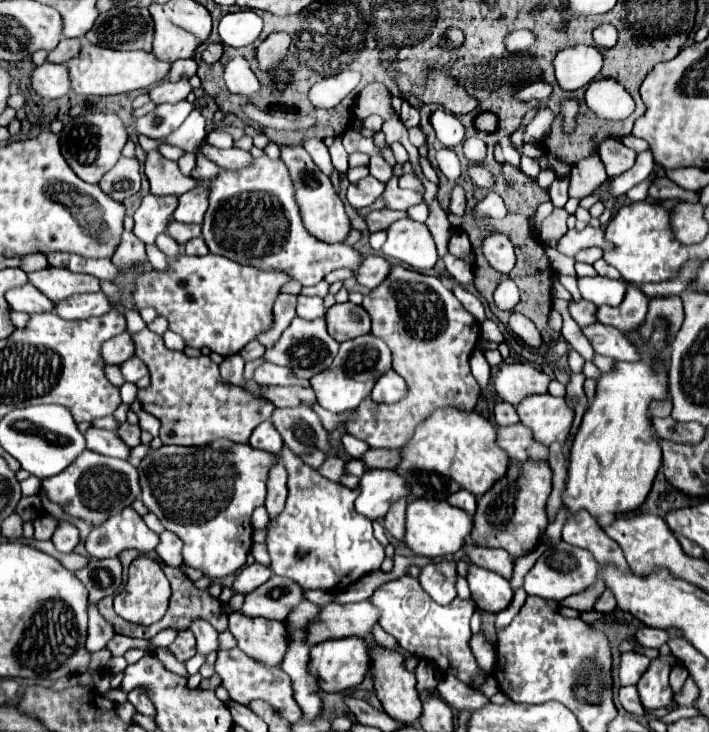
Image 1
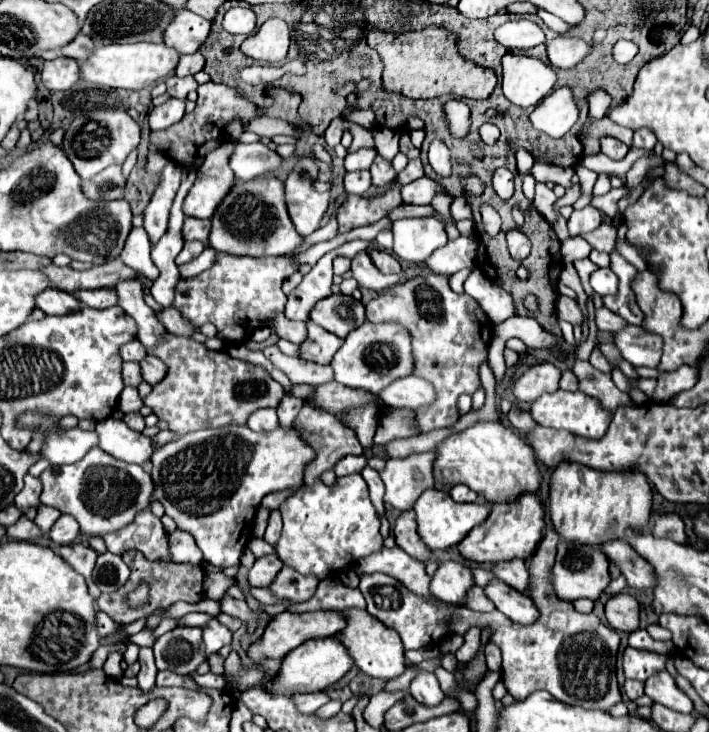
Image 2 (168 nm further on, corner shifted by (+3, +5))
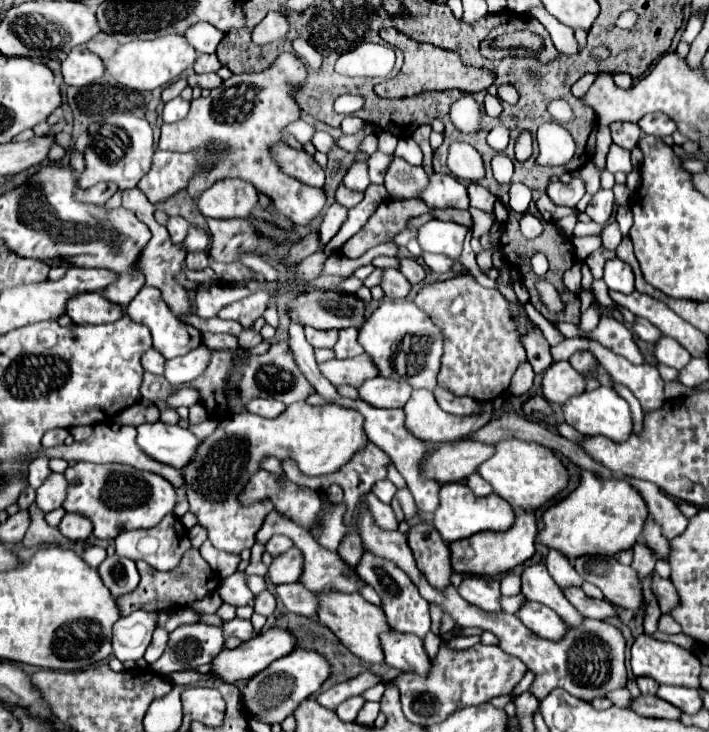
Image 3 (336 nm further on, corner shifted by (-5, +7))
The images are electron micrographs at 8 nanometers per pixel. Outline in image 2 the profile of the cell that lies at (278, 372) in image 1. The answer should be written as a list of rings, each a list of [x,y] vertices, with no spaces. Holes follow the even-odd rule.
[[[266,346],[264,350],[264,356],[270,358],[280,370],[286,372],[286,376],[294,382],[294,384],[326,384],[326,382],[332,382],[334,380],[334,374],[332,374],[332,366],[322,366],[322,364],[316,364],[312,360],[302,360],[302,358],[292,358],[292,356],[286,356],[280,352],[278,346]]]

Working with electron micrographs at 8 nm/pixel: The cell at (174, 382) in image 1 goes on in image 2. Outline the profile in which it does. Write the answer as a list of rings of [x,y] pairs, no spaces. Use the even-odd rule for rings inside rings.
[[[166,334],[164,342],[148,350],[148,354],[168,362],[168,376],[152,388],[152,392],[144,398],[144,404],[150,406],[160,420],[168,422],[168,428],[178,436],[226,424],[246,424],[254,410],[276,408],[286,394],[262,366],[232,358],[226,352],[208,350],[194,338]]]

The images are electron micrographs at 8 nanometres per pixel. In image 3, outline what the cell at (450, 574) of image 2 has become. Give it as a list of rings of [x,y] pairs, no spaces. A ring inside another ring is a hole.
[[[464,576],[458,586],[458,594],[470,604],[484,608],[486,612],[498,612],[500,604],[500,578],[498,576]]]

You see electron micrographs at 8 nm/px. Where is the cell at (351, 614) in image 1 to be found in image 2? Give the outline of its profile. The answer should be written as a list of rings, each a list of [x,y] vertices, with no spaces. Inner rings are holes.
[[[324,610],[306,612],[306,614],[280,612],[280,614],[276,614],[276,616],[270,620],[270,624],[266,626],[264,634],[260,636],[260,640],[248,646],[246,656],[248,656],[254,664],[260,664],[260,662],[266,660],[266,658],[282,660],[290,650],[298,648],[300,644],[304,644],[304,642],[308,642],[308,640],[314,640],[314,638],[334,636],[334,634],[340,632],[344,626],[346,626],[346,620],[344,620],[344,614],[342,614],[342,612],[324,612]]]

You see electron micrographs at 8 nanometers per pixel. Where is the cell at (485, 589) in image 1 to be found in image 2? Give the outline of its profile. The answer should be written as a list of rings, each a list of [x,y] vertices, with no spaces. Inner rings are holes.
[[[500,580],[490,582],[486,586],[486,594],[496,604],[496,608],[502,614],[506,614],[512,622],[518,622],[522,626],[530,626],[540,616],[540,612],[536,608],[536,604],[532,602],[532,598],[526,598],[524,594],[520,594],[518,590],[512,590],[510,586],[506,586]]]

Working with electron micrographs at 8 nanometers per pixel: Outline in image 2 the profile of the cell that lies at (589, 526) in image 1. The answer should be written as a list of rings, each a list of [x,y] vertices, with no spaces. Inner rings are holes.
[[[626,540],[606,542],[600,546],[600,550],[604,550],[604,554],[620,566],[630,588],[646,590],[656,586],[654,568],[640,554],[636,554],[636,550],[632,550],[632,546]]]

